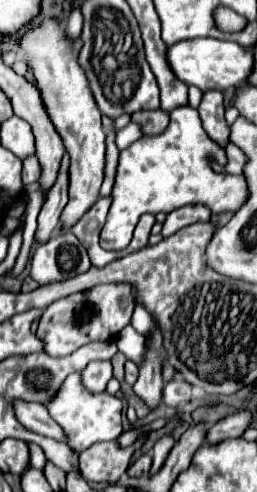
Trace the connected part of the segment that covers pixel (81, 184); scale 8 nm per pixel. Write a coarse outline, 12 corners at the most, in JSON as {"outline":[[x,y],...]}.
{"outline":[[57,17],[17,45],[71,159],[69,231],[99,199],[101,111]]}

